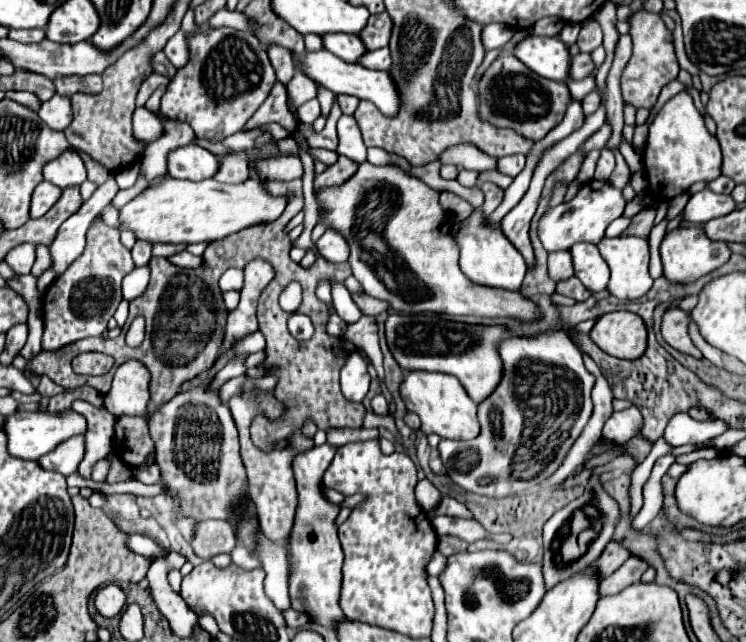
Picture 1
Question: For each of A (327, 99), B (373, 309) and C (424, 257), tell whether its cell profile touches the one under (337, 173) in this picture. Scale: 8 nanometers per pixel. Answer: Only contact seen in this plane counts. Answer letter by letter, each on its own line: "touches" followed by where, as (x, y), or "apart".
A: apart
B: apart
C: touches (340, 183)

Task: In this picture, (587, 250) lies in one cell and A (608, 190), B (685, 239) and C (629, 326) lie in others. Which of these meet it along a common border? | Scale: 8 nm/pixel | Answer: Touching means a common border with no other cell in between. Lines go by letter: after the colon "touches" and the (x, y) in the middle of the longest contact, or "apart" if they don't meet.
A: touches (583, 241)
B: apart
C: apart

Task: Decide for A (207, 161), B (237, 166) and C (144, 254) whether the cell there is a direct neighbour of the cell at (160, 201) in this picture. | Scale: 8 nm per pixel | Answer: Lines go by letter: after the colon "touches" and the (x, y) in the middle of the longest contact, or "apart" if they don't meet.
A: touches (190, 179)
B: touches (229, 183)
C: touches (147, 241)

